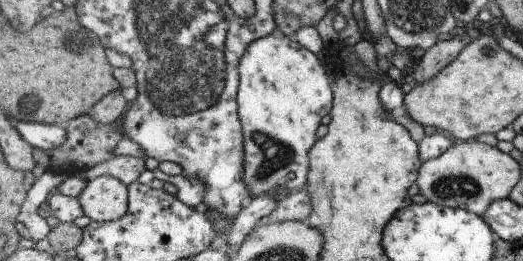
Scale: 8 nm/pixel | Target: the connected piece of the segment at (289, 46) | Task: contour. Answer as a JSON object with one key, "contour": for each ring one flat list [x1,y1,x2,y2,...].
{"contour":[[274,34,258,38,248,46,247,54,244,54,240,62,239,73,239,115,246,139,244,150,247,156,244,182,247,183,251,200,272,192,280,203,286,196,299,192,308,185,310,153,319,141,318,130,322,126,322,120,324,116,331,114,335,101,331,78,316,54,304,48,296,38,288,35,278,37]]}

